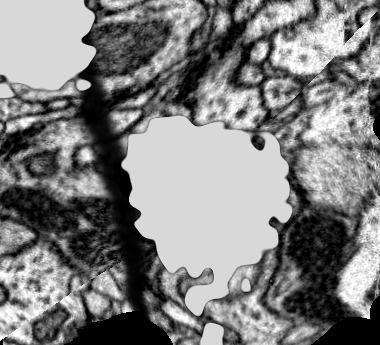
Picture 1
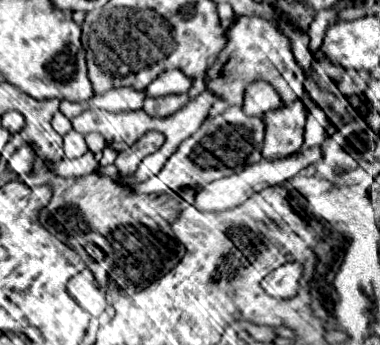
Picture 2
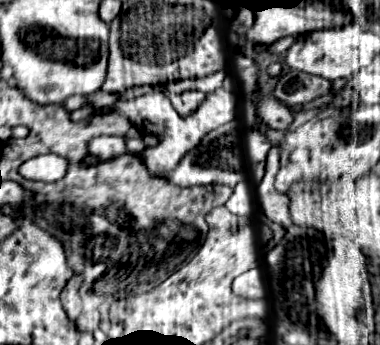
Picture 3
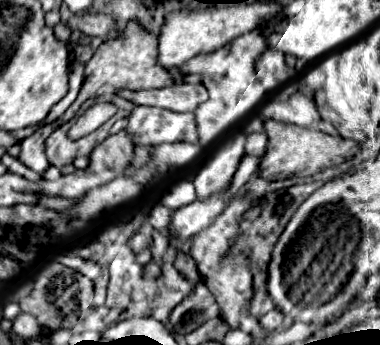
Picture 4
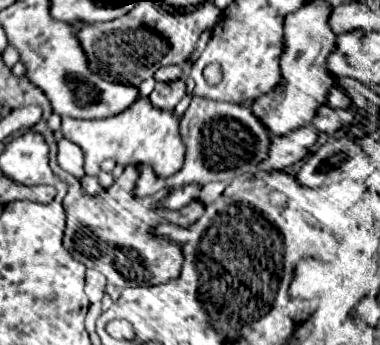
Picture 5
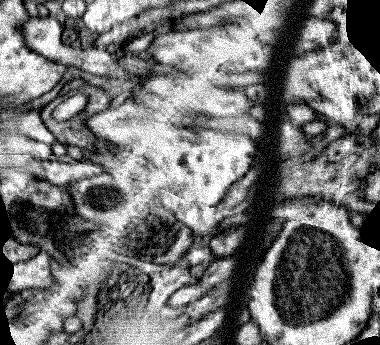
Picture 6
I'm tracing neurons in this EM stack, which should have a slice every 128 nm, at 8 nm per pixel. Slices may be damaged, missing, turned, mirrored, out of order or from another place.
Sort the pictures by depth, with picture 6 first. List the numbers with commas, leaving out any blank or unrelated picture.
6, 4, 1, 3, 2, 5

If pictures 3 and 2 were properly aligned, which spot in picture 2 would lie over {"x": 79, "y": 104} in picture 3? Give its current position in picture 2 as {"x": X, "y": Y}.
{"x": 60, "y": 106}

